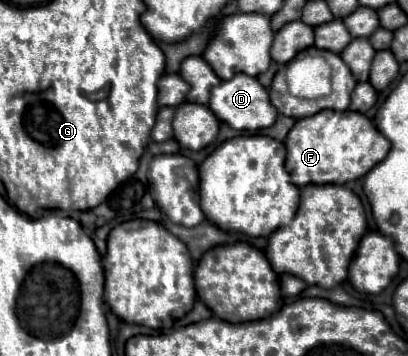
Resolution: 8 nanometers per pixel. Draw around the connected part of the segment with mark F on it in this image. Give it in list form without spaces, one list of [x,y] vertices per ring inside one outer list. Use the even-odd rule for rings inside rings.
[[[323,110],[295,122],[285,140],[285,168],[295,186],[305,184],[347,184],[363,178],[391,150],[391,142],[361,112]]]

